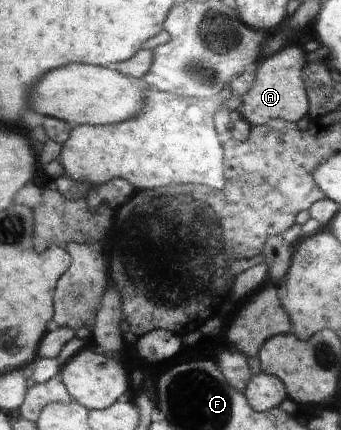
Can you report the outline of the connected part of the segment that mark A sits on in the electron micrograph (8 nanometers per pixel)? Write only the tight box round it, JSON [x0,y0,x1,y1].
[239,44,308,125]

